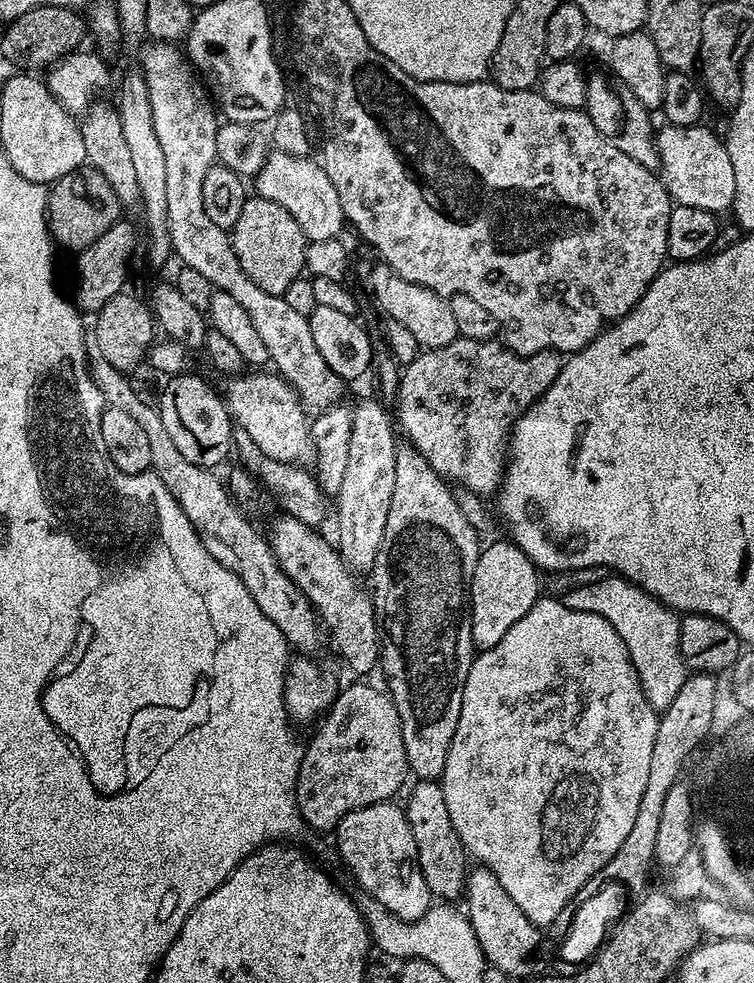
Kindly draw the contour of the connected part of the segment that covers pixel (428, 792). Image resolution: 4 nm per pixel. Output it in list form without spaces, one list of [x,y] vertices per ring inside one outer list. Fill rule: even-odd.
[[[416,780],[413,785],[406,811],[410,830],[414,834],[416,857],[420,863],[422,878],[426,878],[426,886],[437,901],[459,901],[464,895],[464,879],[468,876],[470,864],[466,859],[464,844],[456,836],[454,822],[450,822],[450,810],[446,810],[444,789],[435,780]]]

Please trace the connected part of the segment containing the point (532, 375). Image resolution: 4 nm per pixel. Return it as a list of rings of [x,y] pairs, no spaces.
[[[458,338],[454,342],[450,342],[450,346],[430,348],[421,351],[420,355],[414,358],[414,362],[403,365],[400,386],[396,389],[396,395],[394,397],[394,403],[396,403],[396,414],[394,410],[395,423],[398,425],[402,436],[402,431],[404,431],[403,439],[407,441],[407,443],[414,445],[418,450],[418,454],[422,454],[422,458],[426,458],[426,462],[430,462],[430,466],[433,470],[437,472],[442,479],[448,481],[449,485],[459,486],[463,491],[473,492],[473,494],[481,498],[488,498],[488,495],[491,497],[494,489],[499,485],[502,479],[502,453],[505,451],[506,445],[510,439],[512,425],[515,424],[516,419],[518,419],[531,404],[540,400],[542,394],[546,394],[546,390],[550,390],[554,378],[558,378],[561,363],[562,356],[559,352],[549,350],[546,352],[536,352],[533,356],[518,356],[516,353],[510,351],[510,349],[504,347],[503,343],[500,342],[466,340],[463,338]]]

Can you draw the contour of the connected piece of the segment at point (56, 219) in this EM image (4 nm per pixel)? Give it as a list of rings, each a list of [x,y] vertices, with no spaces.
[[[90,166],[70,170],[48,188],[48,234],[57,245],[79,254],[90,242],[98,242],[121,219],[122,206],[106,178]]]

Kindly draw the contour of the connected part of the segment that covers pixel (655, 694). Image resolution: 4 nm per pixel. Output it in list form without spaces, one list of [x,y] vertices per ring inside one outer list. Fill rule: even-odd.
[[[615,574],[605,575],[604,579],[593,584],[570,588],[563,593],[562,599],[566,606],[570,606],[570,610],[598,614],[598,618],[606,618],[606,622],[618,630],[618,638],[626,642],[626,650],[652,708],[663,710],[670,706],[670,702],[674,702],[688,681],[690,669],[680,649],[681,617],[673,609],[667,608],[657,596]]]

